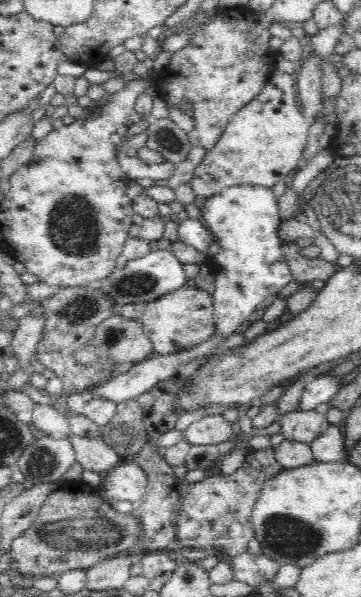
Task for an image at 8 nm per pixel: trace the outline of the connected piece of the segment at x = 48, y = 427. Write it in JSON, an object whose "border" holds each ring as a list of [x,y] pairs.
{"border":[[[36,404],[27,418],[30,418],[32,425],[35,425],[49,436],[60,439],[74,434],[69,427],[69,418],[57,406]]]}

